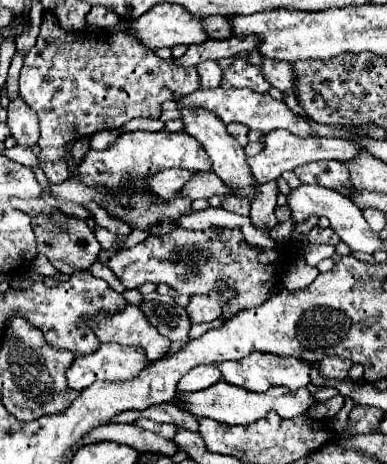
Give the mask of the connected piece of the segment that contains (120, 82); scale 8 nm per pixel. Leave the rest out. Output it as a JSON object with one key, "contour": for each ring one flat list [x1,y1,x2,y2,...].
{"contour":[[45,18,43,24,41,24,41,34,37,38,37,44,29,50,29,54,25,56,25,62,23,62,23,68,21,68,21,78,19,78,19,94,23,96,23,100,37,112,39,116,39,124,41,124,41,138,39,138,39,148,41,152,37,154,37,160,39,160,39,168,45,172,47,180,49,182,65,182,69,176,71,176,71,170,67,166,67,158,65,158,65,150,69,144,77,142,79,138,89,138,93,136,95,132,101,132,101,130,117,130,121,132,121,128,133,120,133,118,153,118,157,120,161,116,161,104,165,100,177,100,177,98,183,98,185,94,191,94,199,88,199,74,197,74,197,68,191,66,191,68,183,68,177,64,177,60,161,60,153,50,145,50,145,46,141,46,141,42,137,42,135,38,129,38,129,34,107,34,107,32,93,32,93,30,79,30,79,32,65,32,61,30,53,18]]}

